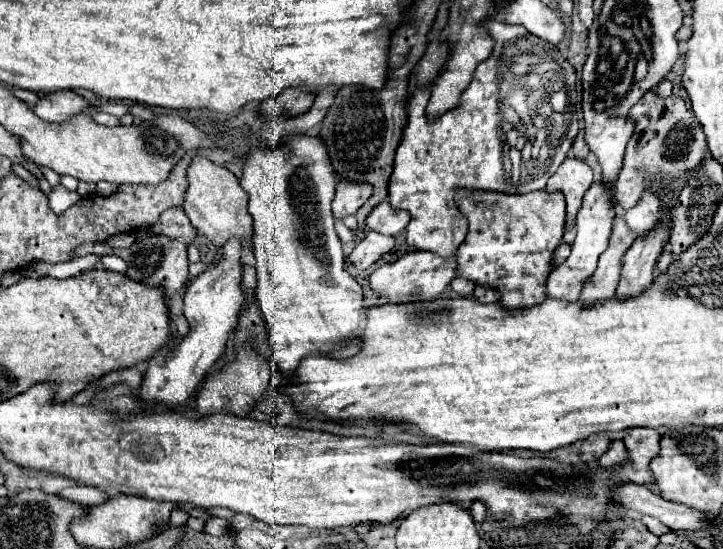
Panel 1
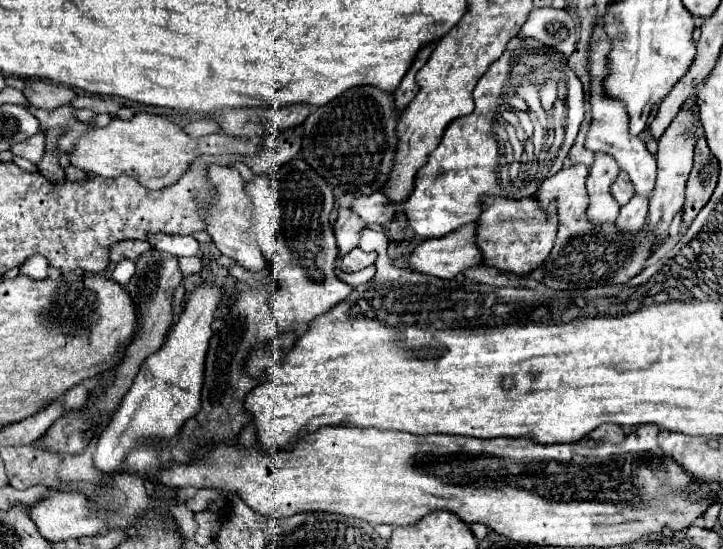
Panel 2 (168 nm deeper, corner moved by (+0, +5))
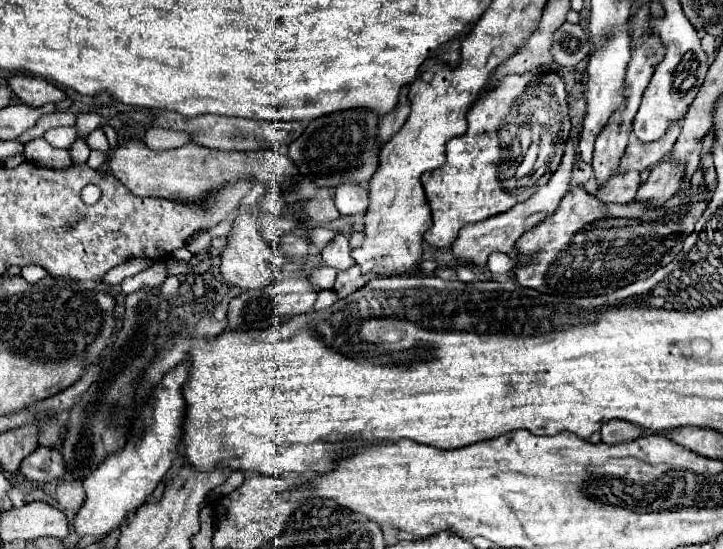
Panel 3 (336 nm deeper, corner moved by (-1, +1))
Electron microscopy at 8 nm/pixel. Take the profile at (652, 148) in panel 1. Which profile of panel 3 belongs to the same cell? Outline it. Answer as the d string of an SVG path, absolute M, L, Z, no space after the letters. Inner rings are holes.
M628 171L622 175L614 175L610 181L606 181L606 185L596 191L596 197L604 203L632 203L636 189L640 185L640 173L638 171Z

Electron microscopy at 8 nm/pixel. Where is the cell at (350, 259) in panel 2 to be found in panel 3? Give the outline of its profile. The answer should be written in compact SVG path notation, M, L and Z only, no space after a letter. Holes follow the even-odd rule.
M352 265L350 269L338 273L336 283L334 283L334 291L338 291L340 297L346 297L346 295L350 295L352 291L364 287L368 279L370 279L370 277L368 277L368 275L362 275L362 271L360 271L358 265Z

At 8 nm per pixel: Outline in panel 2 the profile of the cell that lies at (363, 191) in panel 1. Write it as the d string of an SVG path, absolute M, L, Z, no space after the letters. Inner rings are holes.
M347 193L343 197L337 199L339 203L339 217L333 225L333 233L337 239L337 249L339 249L339 257L347 255L351 249L355 249L359 245L359 237L361 237L361 229L365 227L363 219L357 217L351 209L349 203L353 201L353 195Z

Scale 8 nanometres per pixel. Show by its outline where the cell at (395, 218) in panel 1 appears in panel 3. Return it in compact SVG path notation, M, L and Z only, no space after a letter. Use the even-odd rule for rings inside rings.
M340 185L336 187L336 209L340 215L346 217L358 217L362 219L366 215L368 207L368 191L362 185Z

